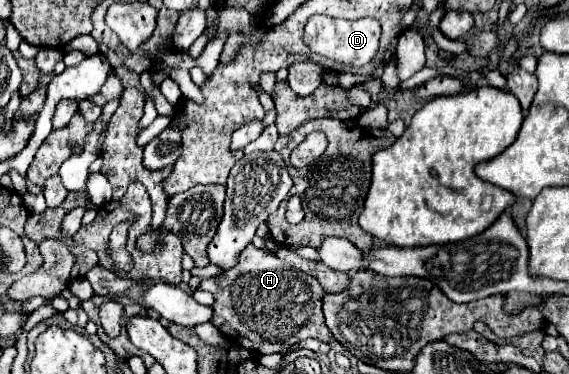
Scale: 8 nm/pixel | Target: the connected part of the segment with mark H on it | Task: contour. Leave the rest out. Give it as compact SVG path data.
M246 246L236 264L236 274L230 274L226 279L220 274L202 280L198 288L212 292L216 298L212 324L226 338L258 354L274 354L306 338L322 342L330 342L332 338L322 316L322 298L326 292L318 280L288 266L266 248Z

